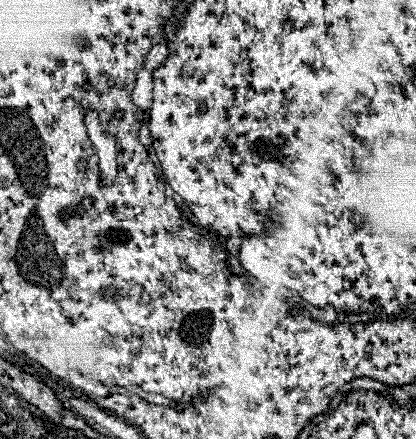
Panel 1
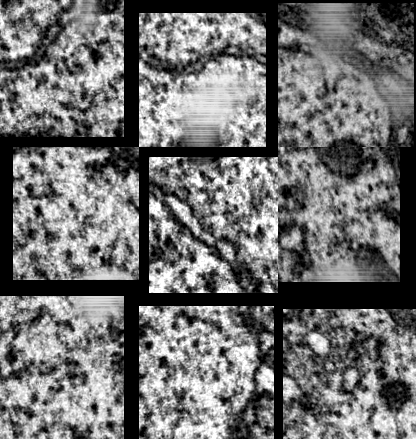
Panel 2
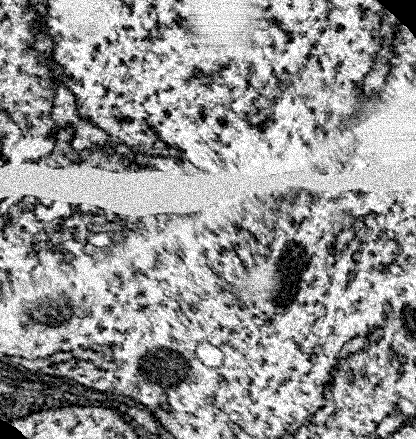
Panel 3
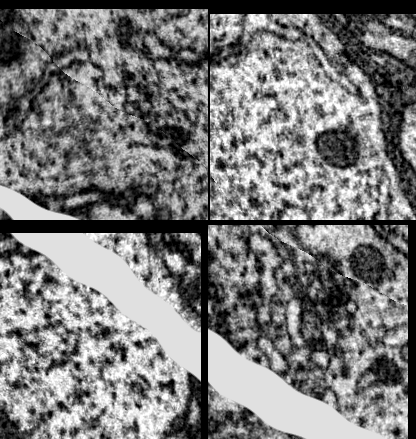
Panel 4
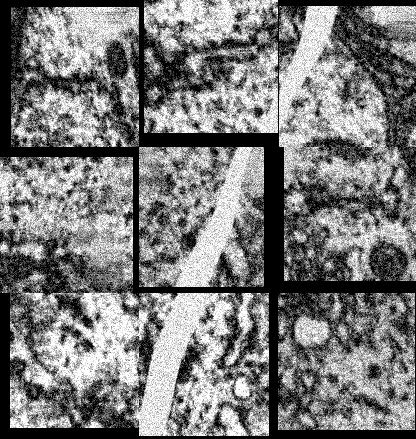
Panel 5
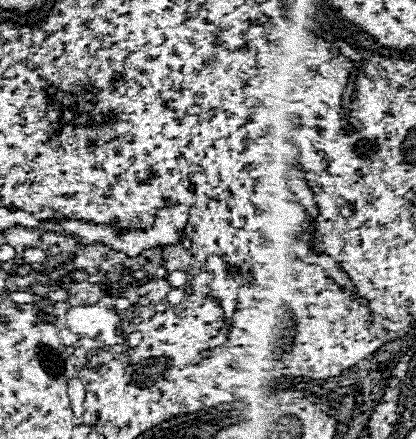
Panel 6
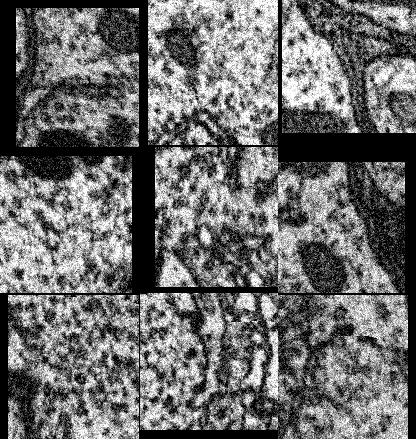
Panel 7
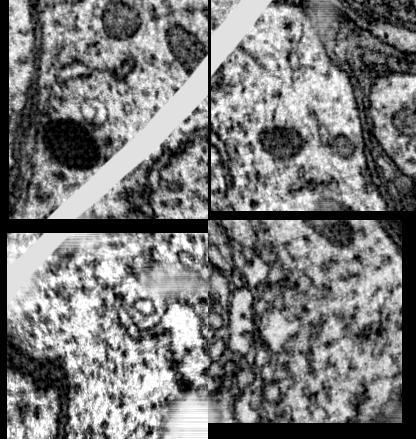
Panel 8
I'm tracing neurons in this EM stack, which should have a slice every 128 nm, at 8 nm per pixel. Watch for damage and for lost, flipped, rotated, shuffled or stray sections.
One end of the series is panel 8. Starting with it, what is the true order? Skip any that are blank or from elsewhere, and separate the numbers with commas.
8, 7, 6, 5, 4, 3, 2, 1

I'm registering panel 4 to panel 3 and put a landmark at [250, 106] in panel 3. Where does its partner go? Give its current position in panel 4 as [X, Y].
[84, 294]

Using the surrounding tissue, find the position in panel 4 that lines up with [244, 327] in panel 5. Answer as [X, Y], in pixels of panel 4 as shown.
[255, 320]

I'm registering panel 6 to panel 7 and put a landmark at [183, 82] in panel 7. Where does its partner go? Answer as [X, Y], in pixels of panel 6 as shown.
[345, 202]

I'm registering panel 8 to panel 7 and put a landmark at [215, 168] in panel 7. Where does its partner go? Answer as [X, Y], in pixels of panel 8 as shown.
[216, 175]

